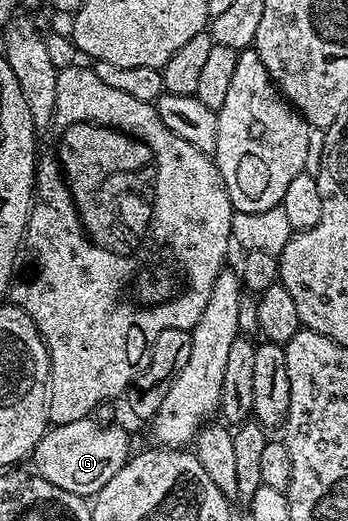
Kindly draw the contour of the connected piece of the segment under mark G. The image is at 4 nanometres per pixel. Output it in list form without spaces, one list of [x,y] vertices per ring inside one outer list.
[[[87,418],[55,424],[47,430],[34,447],[32,468],[45,480],[52,482],[52,486],[60,486],[60,490],[93,498],[106,485],[108,478],[126,465],[131,455],[132,447],[124,429],[114,424],[98,425],[94,418]]]

